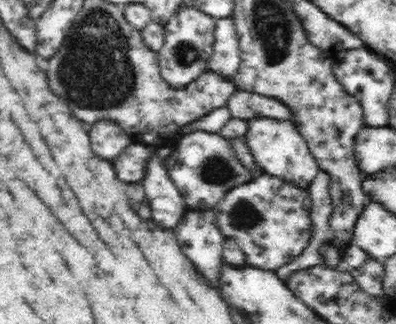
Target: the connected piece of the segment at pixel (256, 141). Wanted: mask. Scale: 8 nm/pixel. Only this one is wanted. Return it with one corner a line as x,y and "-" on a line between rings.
250,116
245,119
248,130
242,135
252,160
266,173
282,176
285,180
296,181
300,185
308,185
319,170
317,157
313,155
298,127
290,121
281,121
269,116

